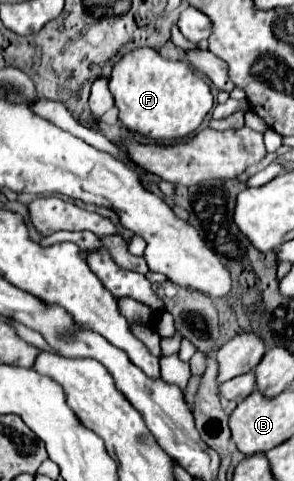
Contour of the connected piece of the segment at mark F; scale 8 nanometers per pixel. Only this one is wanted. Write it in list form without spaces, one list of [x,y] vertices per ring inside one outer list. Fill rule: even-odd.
[[[134,49],[126,57],[122,57],[122,61],[118,61],[118,65],[112,71],[108,87],[114,95],[116,107],[120,111],[120,115],[118,115],[120,123],[130,133],[138,133],[138,135],[148,137],[150,141],[158,141],[158,143],[186,139],[190,133],[194,133],[202,125],[206,113],[212,109],[212,93],[210,93],[208,83],[202,77],[198,77],[198,73],[192,71],[188,63],[166,61],[154,49]]]

